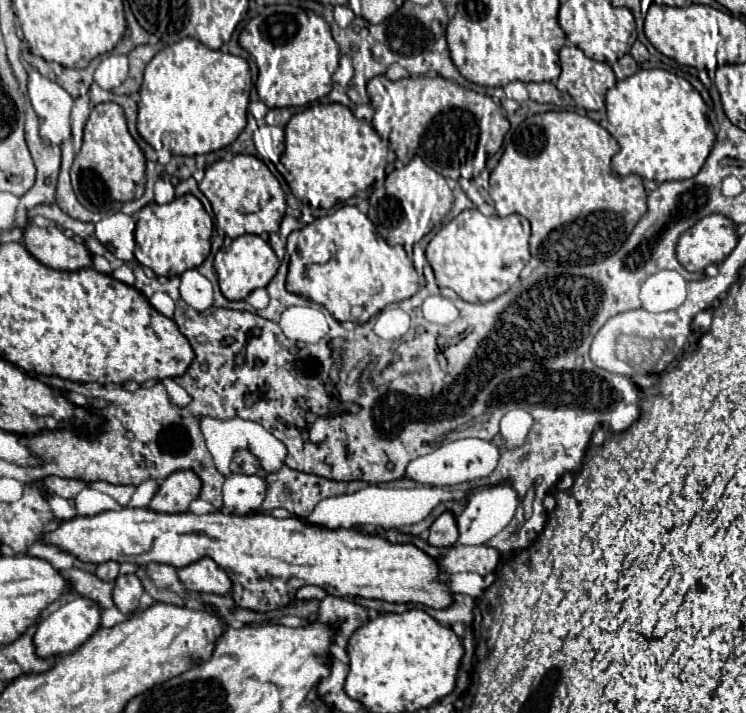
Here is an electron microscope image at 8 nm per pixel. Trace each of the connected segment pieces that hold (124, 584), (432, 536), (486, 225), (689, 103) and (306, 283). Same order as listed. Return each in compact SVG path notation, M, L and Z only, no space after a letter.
M119 575L115 579L113 601L121 613L129 615L139 605L141 593L143 593L143 585L137 575Z
M443 513L429 529L429 545L433 547L451 547L457 543L459 531L455 527L455 517L451 513Z
M467 209L467 211L459 213L447 225L443 225L441 231L435 233L435 237L429 241L427 251L425 251L429 263L435 271L437 285L453 289L467 303L491 301L491 299L503 295L505 291L509 291L519 281L519 275L521 275L521 269L525 267L525 263L531 259L531 253L529 253L529 235L531 235L529 221L517 213L507 215L507 217L499 217L495 209L495 214L491 217L485 217L477 209Z
M665 69L637 71L607 91L607 131L617 139L621 151L611 159L619 175L641 175L655 183L695 177L709 157L715 131L707 119L707 107L699 91Z
M343 205L331 215L319 217L313 223L305 225L299 231L293 231L287 239L287 253L291 255L289 261L289 273L287 273L287 289L291 293L309 297L311 301L323 305L333 319L337 321L357 321L365 323L373 315L377 315L383 307L409 299L417 293L419 277L413 267L413 261L409 261L405 249L401 245L387 245L375 231L375 225L367 219L365 213L361 213L353 205Z

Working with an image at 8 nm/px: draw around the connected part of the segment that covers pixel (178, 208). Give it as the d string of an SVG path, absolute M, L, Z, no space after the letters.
M193 195L177 197L165 205L147 203L137 215L135 259L143 267L149 267L155 275L163 277L181 275L183 271L195 269L205 261L211 249L211 231L213 219L209 217L201 201Z

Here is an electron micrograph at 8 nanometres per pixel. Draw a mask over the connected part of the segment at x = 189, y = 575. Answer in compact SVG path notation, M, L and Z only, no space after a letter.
M209 557L191 563L183 569L177 569L177 575L187 591L215 593L215 595L229 595L233 591L233 583L227 571Z

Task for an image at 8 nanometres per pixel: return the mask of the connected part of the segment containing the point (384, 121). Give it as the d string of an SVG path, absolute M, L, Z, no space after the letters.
M379 75L367 81L367 93L374 109L372 125L378 133L390 133L390 148L397 159L409 163L413 157L421 157L443 177L459 179L463 165L471 169L471 177L479 175L485 169L485 157L501 149L509 129L509 121L503 113L495 111L495 102L490 96L463 89L443 77L407 77L391 81Z

